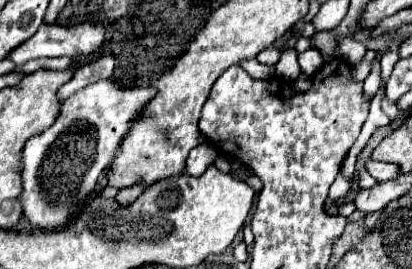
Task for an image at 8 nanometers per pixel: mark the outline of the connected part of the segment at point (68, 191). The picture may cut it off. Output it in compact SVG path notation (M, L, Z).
M100 80L96 84L90 84L90 86L74 92L72 96L68 96L64 100L62 112L56 118L56 122L48 130L32 136L26 142L26 148L22 154L24 192L20 196L20 202L24 208L22 214L30 220L32 228L54 230L54 228L62 228L70 222L74 208L82 200L86 200L86 196L94 190L100 172L112 162L114 154L118 154L122 136L126 136L130 132L130 126L142 114L142 110L146 108L146 104L150 102L150 98L154 94L156 94L154 88L120 88L112 80Z

